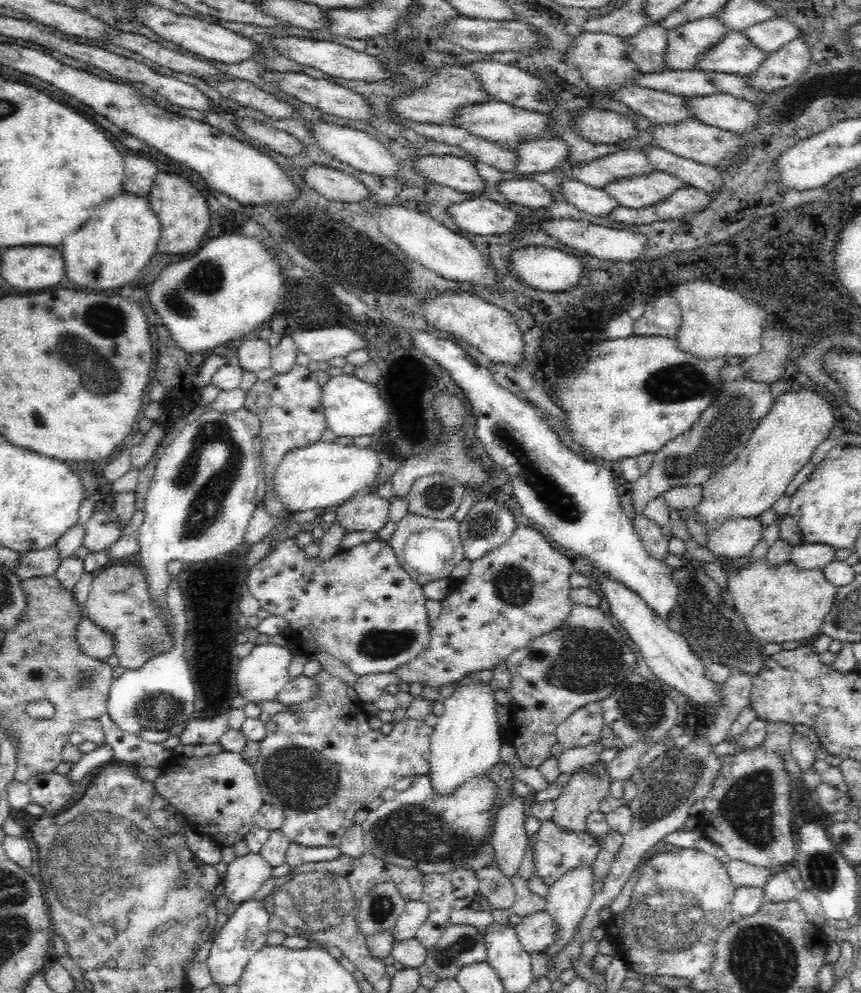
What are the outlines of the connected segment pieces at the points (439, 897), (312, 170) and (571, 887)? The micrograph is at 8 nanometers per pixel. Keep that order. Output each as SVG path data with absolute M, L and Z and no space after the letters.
M456 868L455 871L430 873L422 879L424 890L421 892L421 901L428 905L428 916L415 937L424 948L432 948L452 924L469 924L481 930L493 923L493 908L487 896L480 892L475 868Z
M322 165L302 168L302 181L310 189L322 194L328 200L338 202L358 202L368 196L366 186L350 177L348 173Z
M581 865L580 868L570 869L564 876L560 877L554 884L549 886L549 893L546 895L545 911L554 919L556 925L556 938L550 946L545 949L545 953L555 956L574 938L581 920L584 918L586 909L590 906L593 895L592 889L592 867L591 865Z

